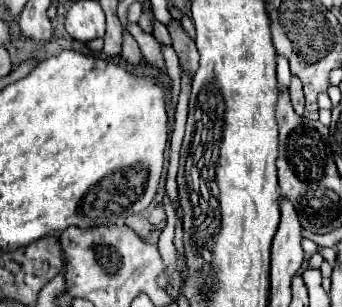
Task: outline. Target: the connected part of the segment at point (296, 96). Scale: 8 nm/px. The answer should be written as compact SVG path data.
M292 77L292 85L290 85L290 101L292 101L296 115L302 115L304 113L304 93L302 93L300 81L296 81L294 77Z

